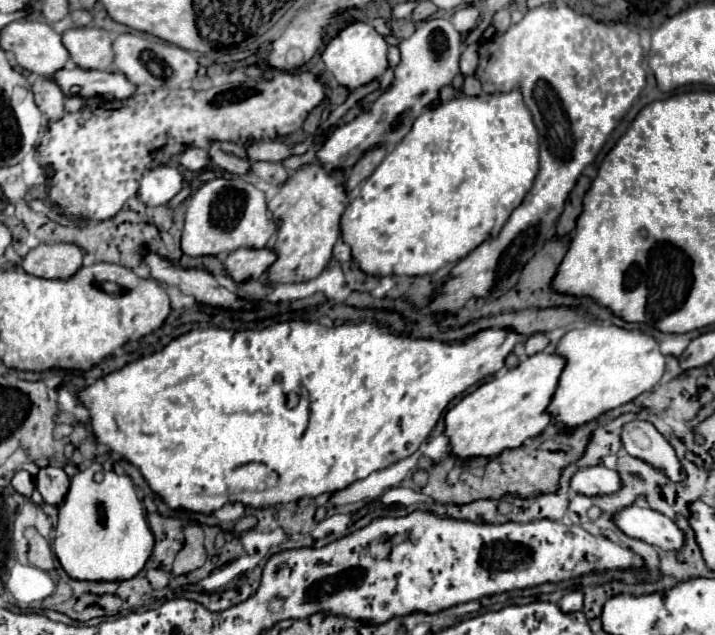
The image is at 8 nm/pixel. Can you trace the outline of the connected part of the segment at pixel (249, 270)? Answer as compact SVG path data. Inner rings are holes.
M237 249L229 253L223 265L235 283L245 283L249 279L259 279L273 261L275 253L271 249Z

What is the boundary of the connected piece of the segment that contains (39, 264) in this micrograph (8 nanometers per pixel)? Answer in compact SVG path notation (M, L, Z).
M71 243L39 245L23 259L23 269L29 275L43 279L73 277L83 263L83 251Z

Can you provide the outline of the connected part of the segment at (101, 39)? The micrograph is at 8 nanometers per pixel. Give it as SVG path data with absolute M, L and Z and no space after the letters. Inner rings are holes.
M73 27L63 35L71 61L83 69L107 71L113 63L113 37L97 27Z

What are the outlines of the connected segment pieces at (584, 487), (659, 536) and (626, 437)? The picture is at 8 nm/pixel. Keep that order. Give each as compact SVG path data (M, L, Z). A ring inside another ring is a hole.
M601 465L581 469L571 479L571 489L581 493L581 495L587 495L587 497L617 493L619 485L621 485L619 473L611 471L611 469L605 469Z
M625 507L615 513L615 521L623 533L641 539L661 551L679 551L685 545L685 533L659 511L649 507Z
M631 421L623 427L621 433L623 449L651 467L665 473L671 483L683 483L687 475L683 473L683 465L671 447L671 443L647 421Z

